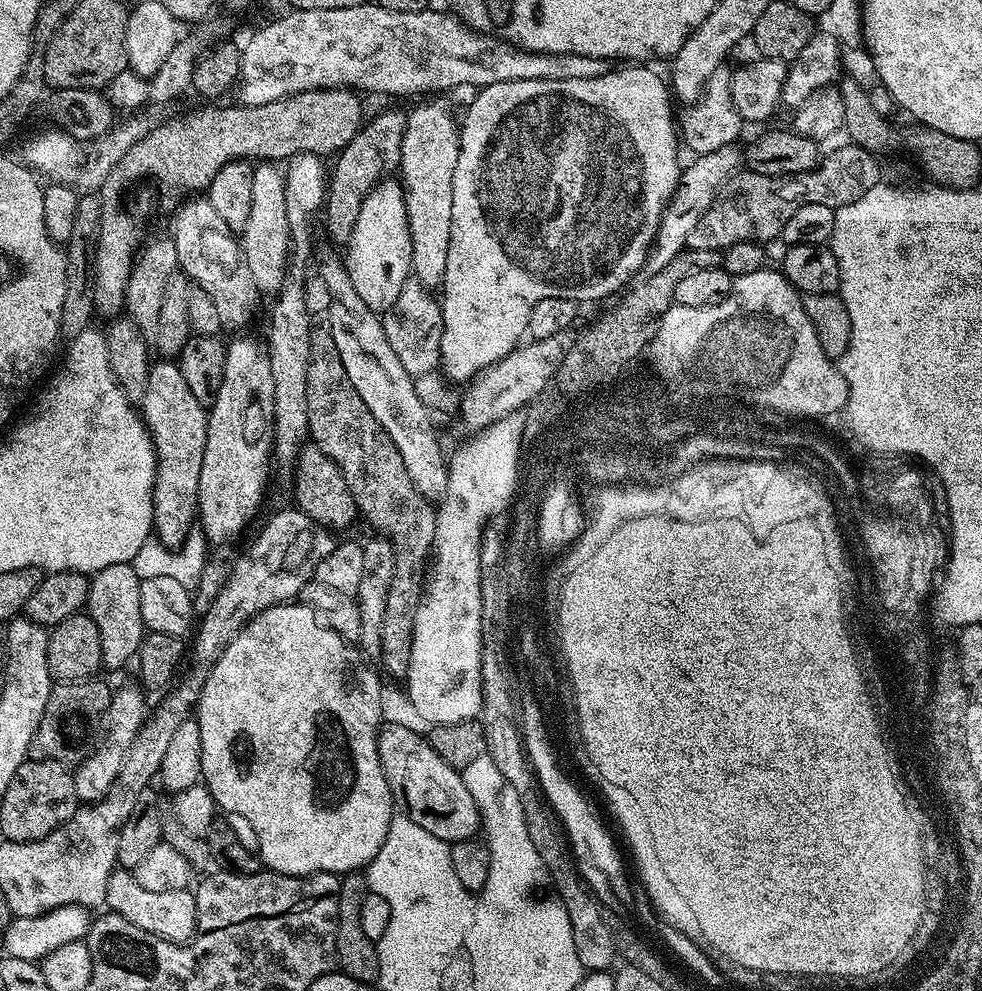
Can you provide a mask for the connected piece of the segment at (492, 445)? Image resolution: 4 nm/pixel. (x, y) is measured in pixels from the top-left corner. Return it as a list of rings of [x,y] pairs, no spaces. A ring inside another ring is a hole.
[[[502,416],[479,429],[448,460],[448,485],[436,513],[431,564],[424,581],[424,597],[414,618],[410,666],[406,673],[408,700],[413,710],[432,726],[476,720],[484,704],[480,531],[495,516],[513,507],[518,492],[520,435],[525,435],[526,428],[516,416]]]

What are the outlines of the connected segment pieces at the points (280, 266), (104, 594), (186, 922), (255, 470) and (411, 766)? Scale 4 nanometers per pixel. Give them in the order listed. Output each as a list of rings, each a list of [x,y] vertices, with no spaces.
[[[260,162],[252,169],[250,182],[250,218],[242,233],[242,255],[250,274],[261,293],[279,293],[284,284],[284,277],[289,271],[290,245],[292,231],[286,218],[286,190],[284,189],[283,171],[275,163]]]
[[[131,563],[106,566],[91,577],[88,585],[86,615],[98,626],[102,638],[102,665],[107,668],[124,668],[137,659],[146,629],[139,606],[140,578]]]
[[[128,870],[113,872],[106,886],[106,904],[111,911],[125,916],[131,924],[174,944],[188,943],[197,932],[196,897],[191,891],[155,892],[138,886],[135,875]]]
[[[252,336],[228,340],[222,386],[208,412],[206,450],[202,454],[202,474],[198,474],[198,522],[209,545],[228,544],[236,539],[260,512],[268,488],[268,467],[274,464],[272,415],[274,414],[274,374],[270,374],[267,347]]]
[[[385,723],[376,741],[384,767],[384,777],[392,791],[395,807],[410,817],[422,830],[445,842],[470,840],[482,825],[482,808],[472,797],[468,784],[457,769],[448,765],[433,750],[429,741],[404,724]]]

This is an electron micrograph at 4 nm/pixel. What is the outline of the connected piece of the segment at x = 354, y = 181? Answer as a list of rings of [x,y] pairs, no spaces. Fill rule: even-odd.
[[[396,108],[384,110],[365,121],[354,138],[344,147],[335,160],[326,193],[326,213],[332,219],[332,240],[340,246],[347,245],[352,237],[354,222],[358,222],[358,210],[362,210],[362,202],[373,189],[381,183],[388,163],[399,159],[405,126],[408,124],[407,113]]]

